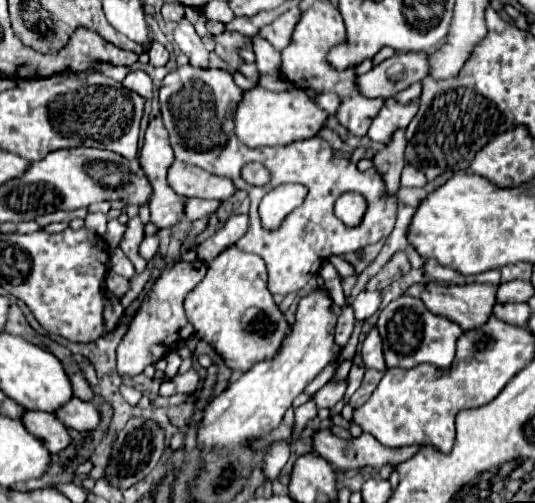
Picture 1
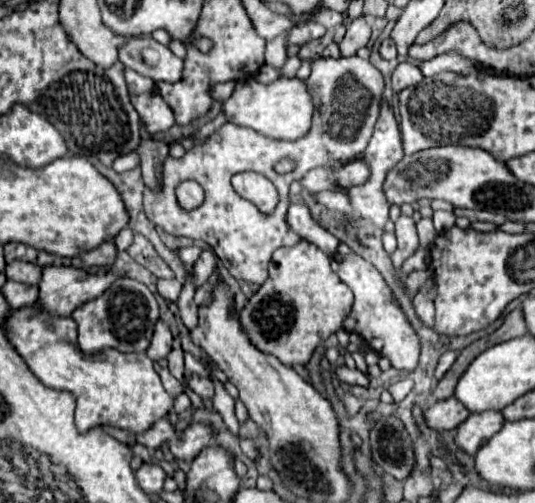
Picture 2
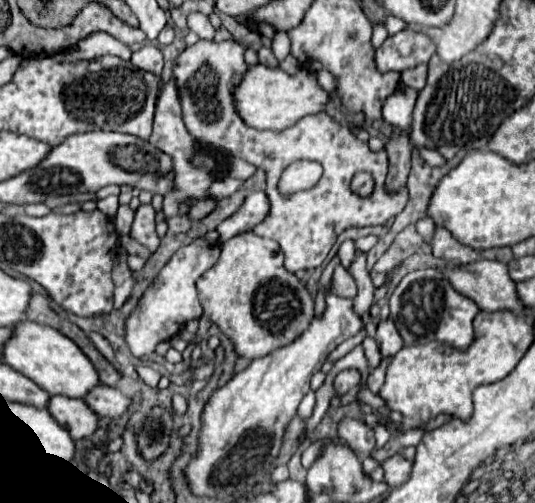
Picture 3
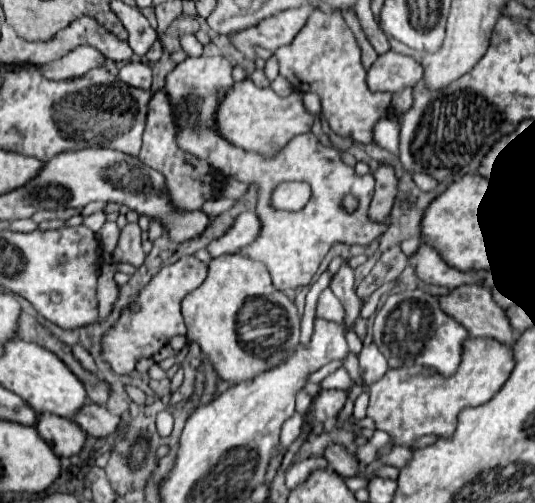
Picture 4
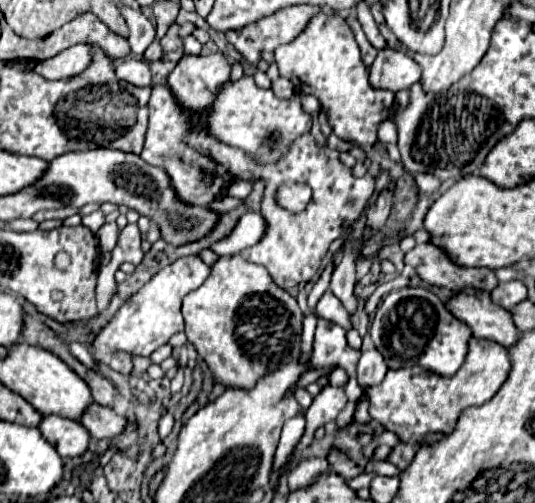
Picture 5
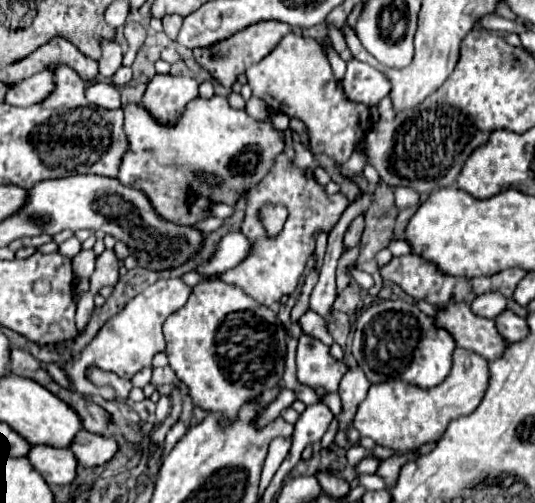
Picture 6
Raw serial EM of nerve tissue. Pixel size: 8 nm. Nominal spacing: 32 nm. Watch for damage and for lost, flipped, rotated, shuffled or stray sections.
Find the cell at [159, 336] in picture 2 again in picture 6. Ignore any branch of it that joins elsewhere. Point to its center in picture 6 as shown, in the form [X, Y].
[353, 389]

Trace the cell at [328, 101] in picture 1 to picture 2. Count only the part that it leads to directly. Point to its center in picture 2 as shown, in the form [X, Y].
[220, 93]

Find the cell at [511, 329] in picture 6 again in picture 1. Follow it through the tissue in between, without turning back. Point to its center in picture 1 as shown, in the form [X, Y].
[514, 314]

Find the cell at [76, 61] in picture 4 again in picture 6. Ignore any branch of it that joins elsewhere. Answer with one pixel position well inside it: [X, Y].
[34, 90]

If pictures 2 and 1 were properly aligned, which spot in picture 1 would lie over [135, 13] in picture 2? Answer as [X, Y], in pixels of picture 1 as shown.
[411, 28]

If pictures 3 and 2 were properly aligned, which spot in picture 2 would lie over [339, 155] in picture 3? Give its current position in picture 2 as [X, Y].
[213, 164]

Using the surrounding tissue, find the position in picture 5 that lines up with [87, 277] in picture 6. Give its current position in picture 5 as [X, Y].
[108, 251]

